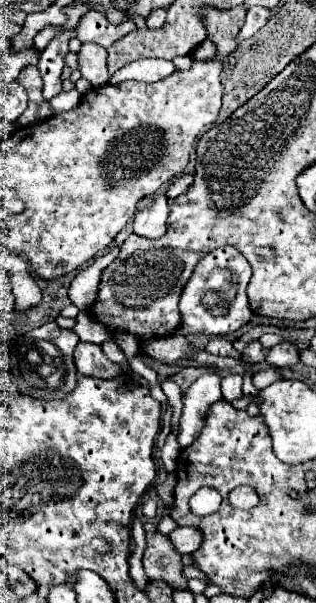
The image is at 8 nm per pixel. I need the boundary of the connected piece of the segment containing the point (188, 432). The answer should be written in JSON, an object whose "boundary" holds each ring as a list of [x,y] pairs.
{"boundary":[[[202,375],[184,393],[182,397],[184,407],[182,407],[180,435],[178,435],[178,443],[182,449],[194,443],[194,439],[200,435],[204,427],[204,419],[210,405],[222,399],[220,379],[222,379],[220,375]]]}

